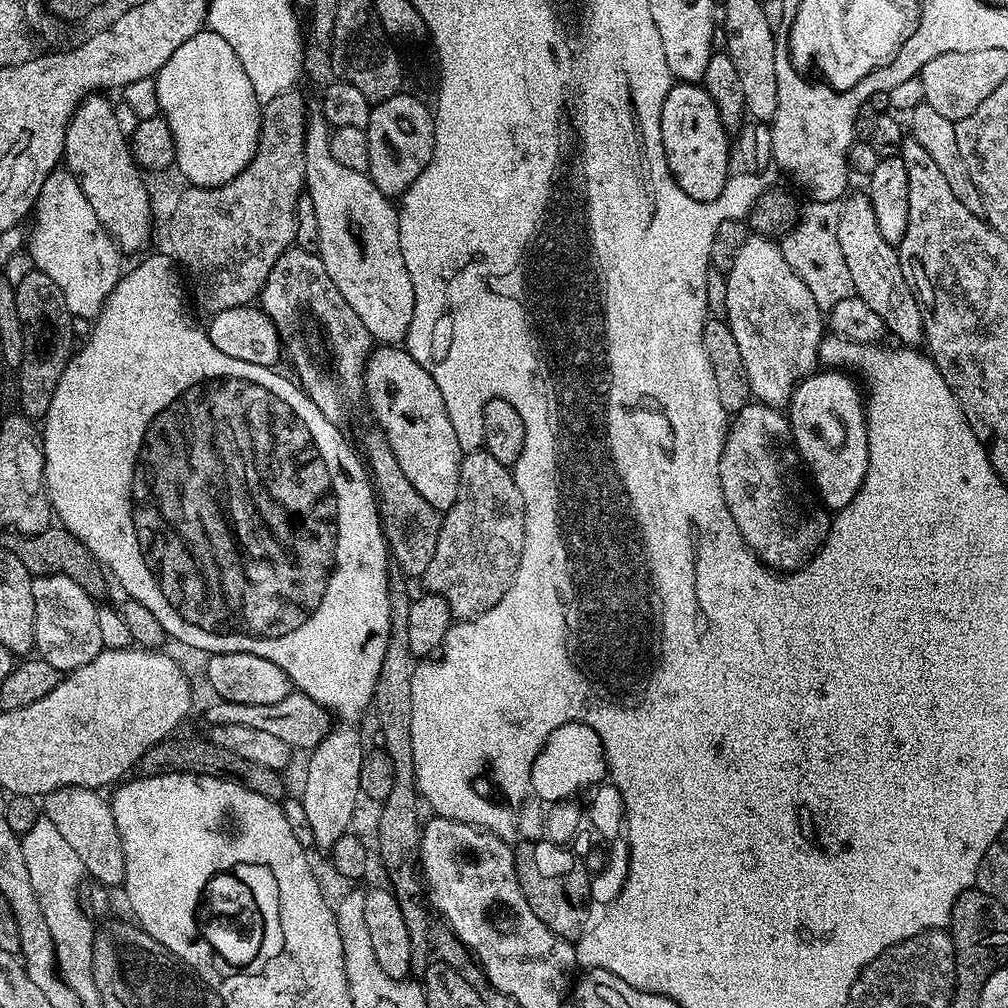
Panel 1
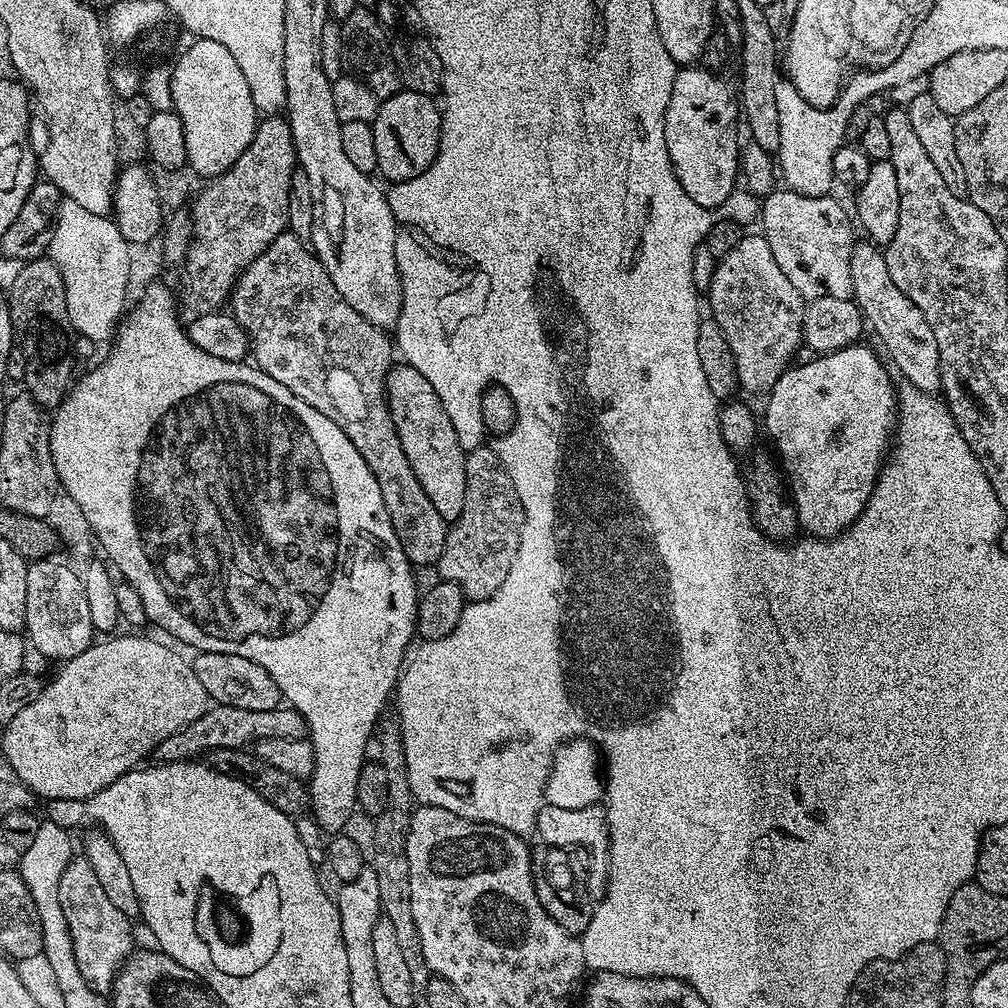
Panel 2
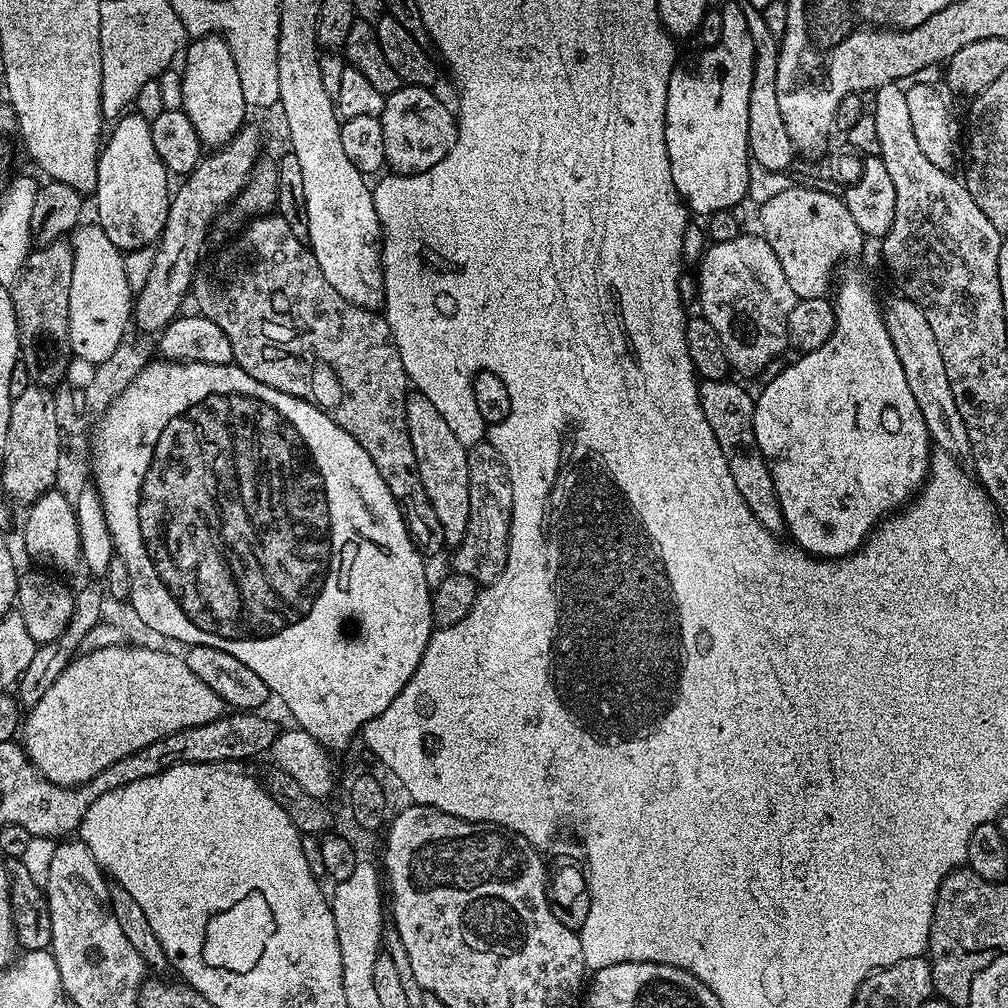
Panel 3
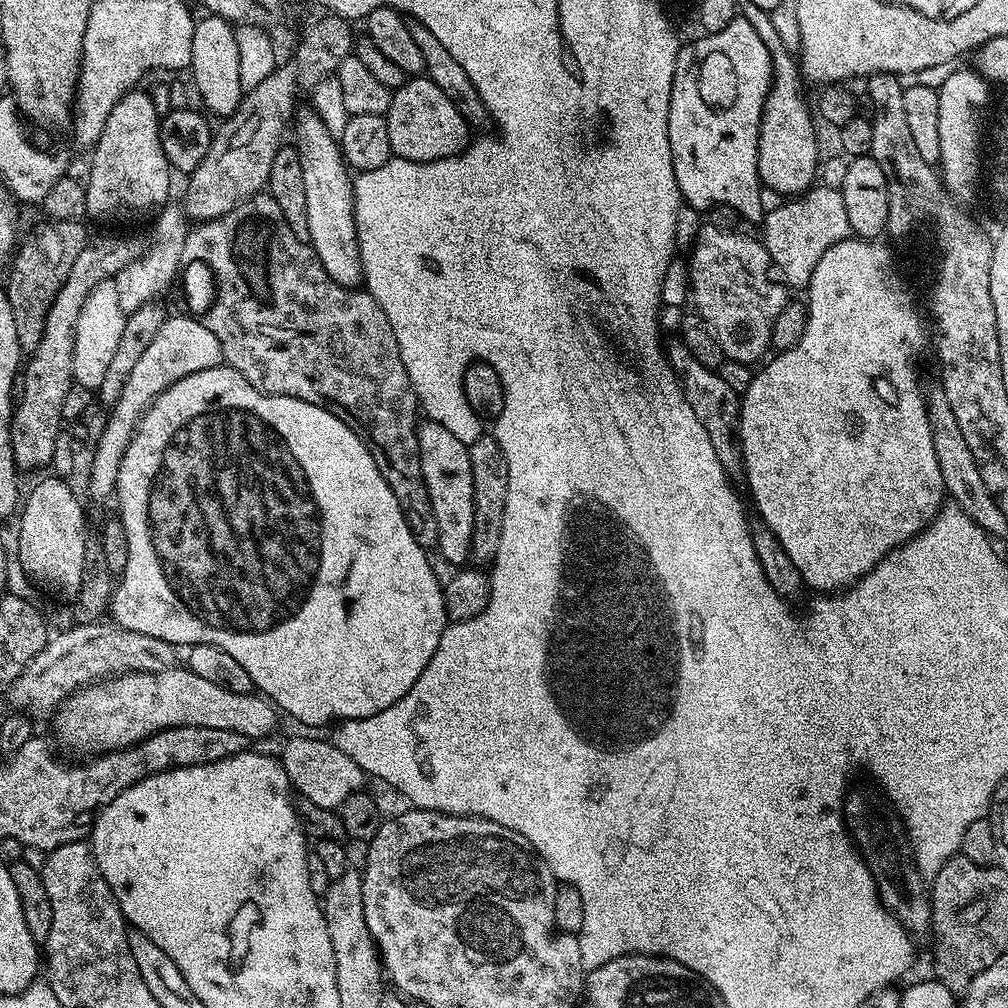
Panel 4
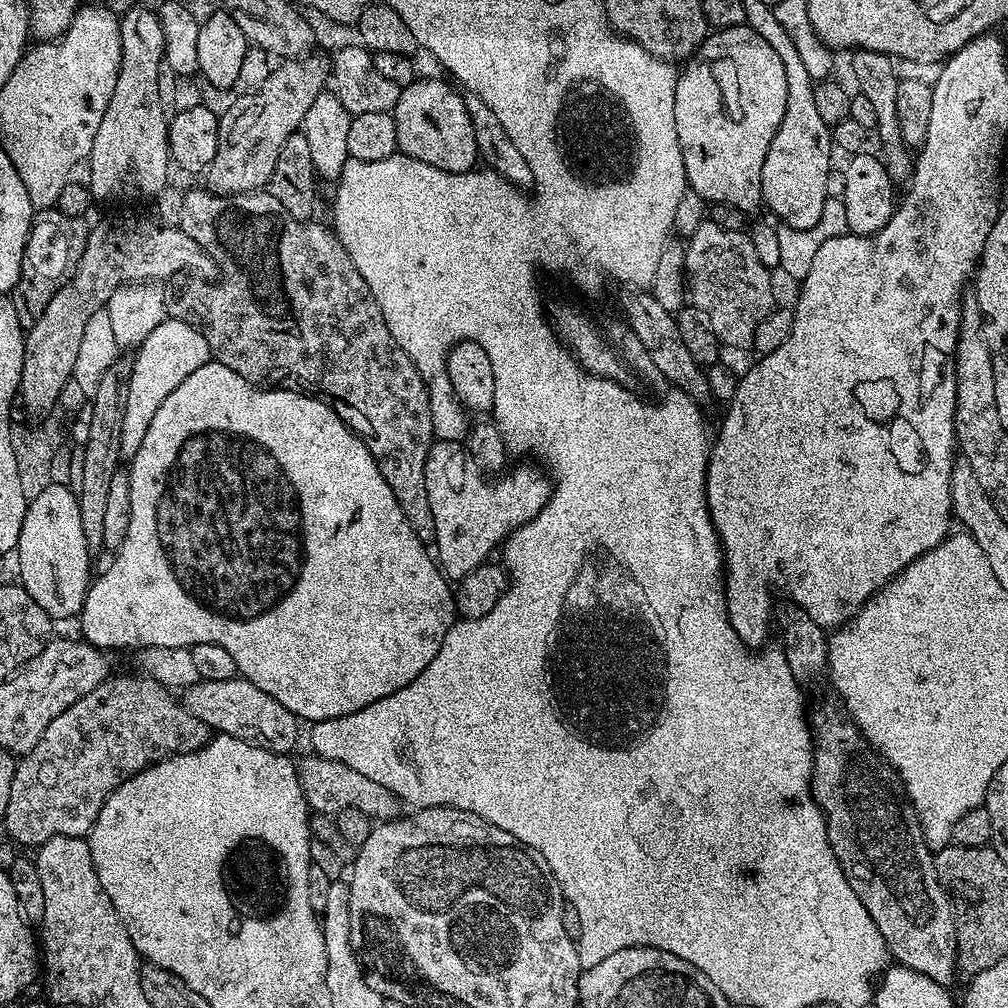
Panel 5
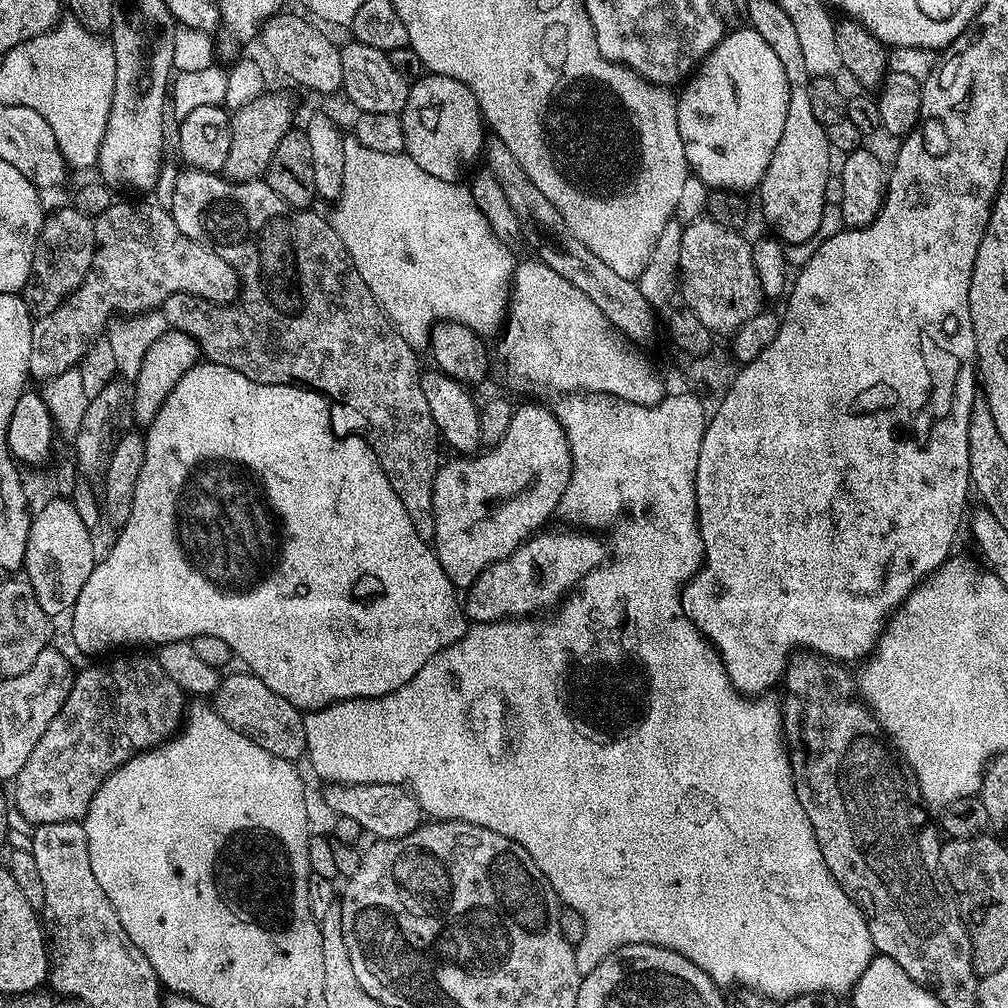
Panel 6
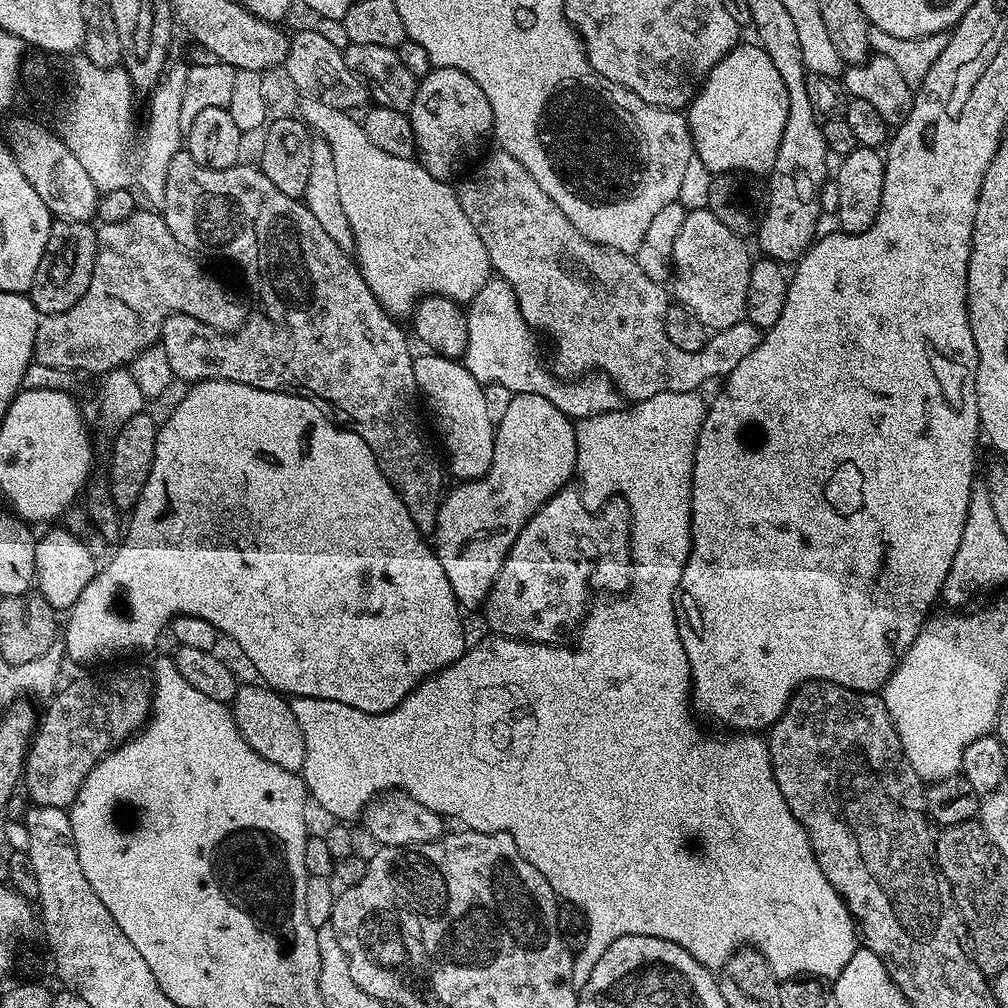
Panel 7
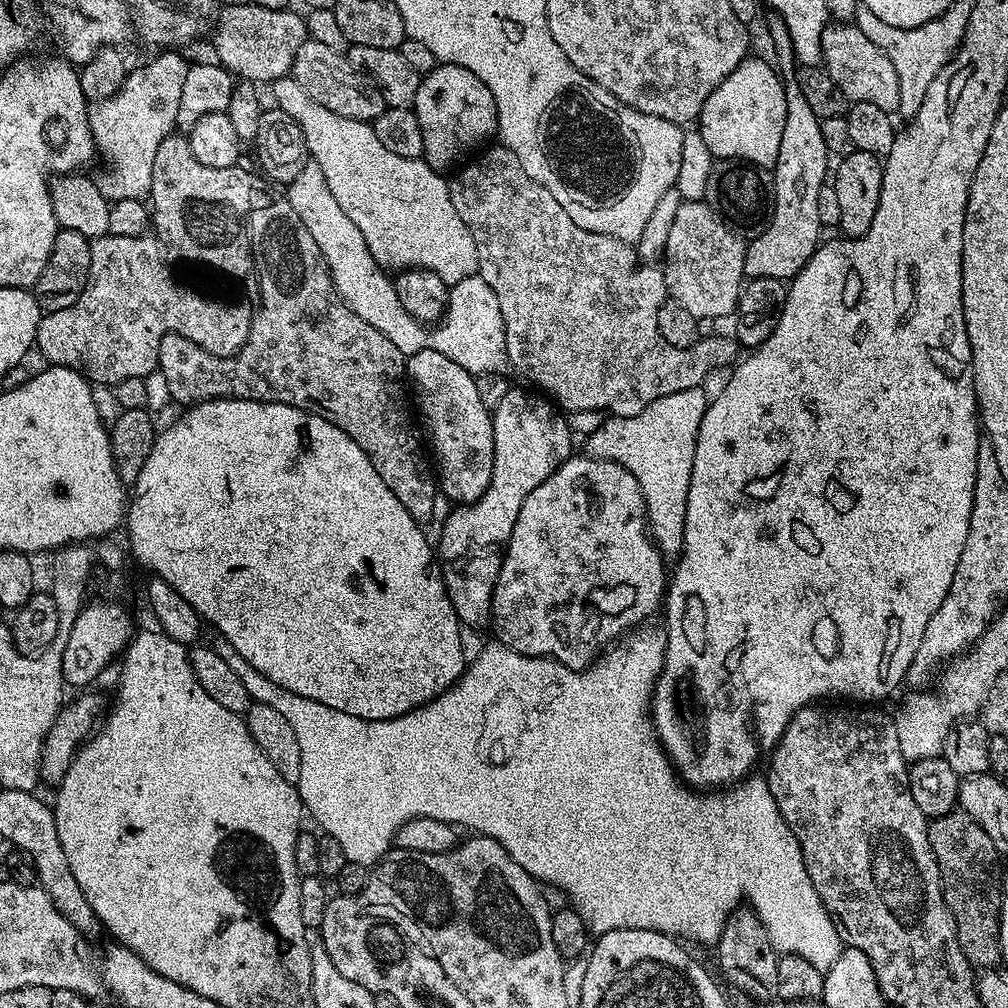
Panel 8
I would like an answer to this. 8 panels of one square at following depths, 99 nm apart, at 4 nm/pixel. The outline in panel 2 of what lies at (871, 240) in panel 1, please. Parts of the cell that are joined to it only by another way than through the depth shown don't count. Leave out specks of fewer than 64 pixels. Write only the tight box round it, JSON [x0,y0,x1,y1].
[850,242,941,394]

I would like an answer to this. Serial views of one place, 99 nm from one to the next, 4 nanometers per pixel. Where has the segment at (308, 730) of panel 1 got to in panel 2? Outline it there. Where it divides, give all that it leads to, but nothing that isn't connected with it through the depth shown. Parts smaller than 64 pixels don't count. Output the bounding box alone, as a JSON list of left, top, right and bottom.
[154,704,307,764]

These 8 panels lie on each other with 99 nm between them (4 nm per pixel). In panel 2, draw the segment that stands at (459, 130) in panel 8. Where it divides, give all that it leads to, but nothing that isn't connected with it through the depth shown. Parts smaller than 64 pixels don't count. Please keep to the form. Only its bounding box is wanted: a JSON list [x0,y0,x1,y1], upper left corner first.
[371,90,441,182]

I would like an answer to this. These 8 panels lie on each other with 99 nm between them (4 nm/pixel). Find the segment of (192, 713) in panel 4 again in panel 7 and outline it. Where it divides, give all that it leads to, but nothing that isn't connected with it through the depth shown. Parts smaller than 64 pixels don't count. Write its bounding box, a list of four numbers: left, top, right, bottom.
[230,683,306,773]

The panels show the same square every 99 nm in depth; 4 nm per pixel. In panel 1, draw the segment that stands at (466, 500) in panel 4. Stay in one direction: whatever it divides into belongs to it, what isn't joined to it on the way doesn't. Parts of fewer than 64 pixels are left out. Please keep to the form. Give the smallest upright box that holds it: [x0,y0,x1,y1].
[362,346,462,512]

